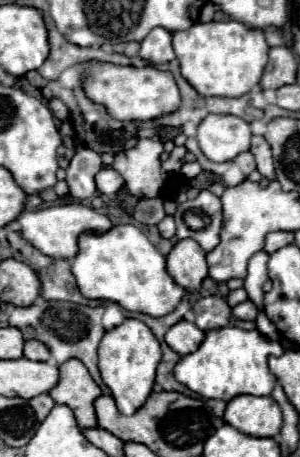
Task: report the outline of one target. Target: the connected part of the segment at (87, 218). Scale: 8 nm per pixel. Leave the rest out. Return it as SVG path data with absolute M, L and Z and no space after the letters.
M78 202L64 206L50 206L36 212L24 210L20 216L20 224L22 224L22 236L26 236L26 240L30 240L40 252L52 258L68 258L68 260L72 260L78 254L78 236L82 232L106 234L114 226L106 214L100 214L94 208L82 206Z

